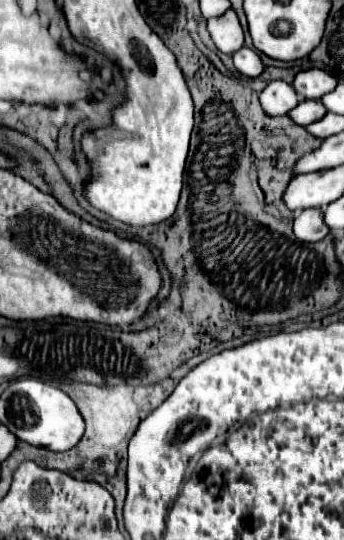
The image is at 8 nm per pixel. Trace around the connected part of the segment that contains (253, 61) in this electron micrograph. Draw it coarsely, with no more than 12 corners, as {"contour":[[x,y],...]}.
{"contour":[[252,48],[232,54],[236,70],[256,78],[264,70],[260,56]]}

